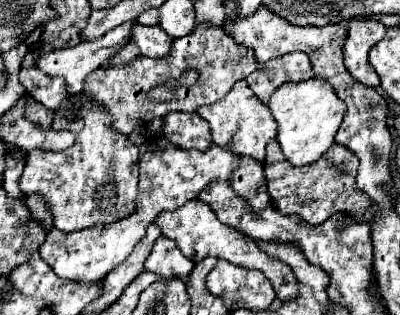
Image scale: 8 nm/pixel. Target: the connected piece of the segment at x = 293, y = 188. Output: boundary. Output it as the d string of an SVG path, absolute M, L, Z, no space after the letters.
M272 138L266 144L264 170L266 170L268 194L272 198L272 206L284 216L292 216L292 214L300 216L310 226L322 224L328 216L340 210L348 212L354 218L360 218L372 206L372 200L368 198L368 194L364 194L362 190L356 190L356 184L354 184L354 178L358 172L358 158L342 144L330 146L330 150L320 160L308 166L292 166L282 156L280 144Z

